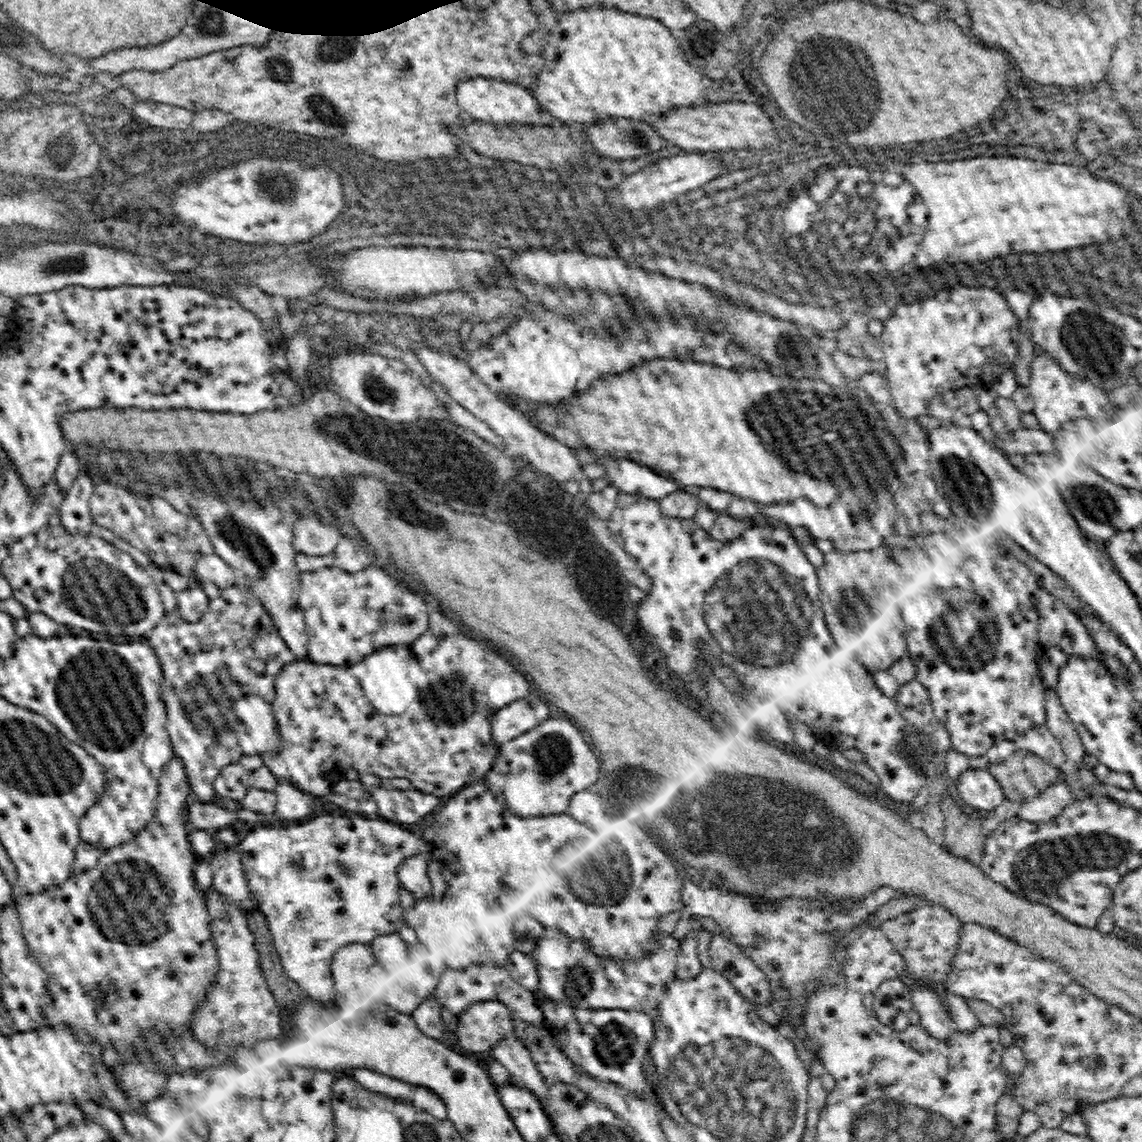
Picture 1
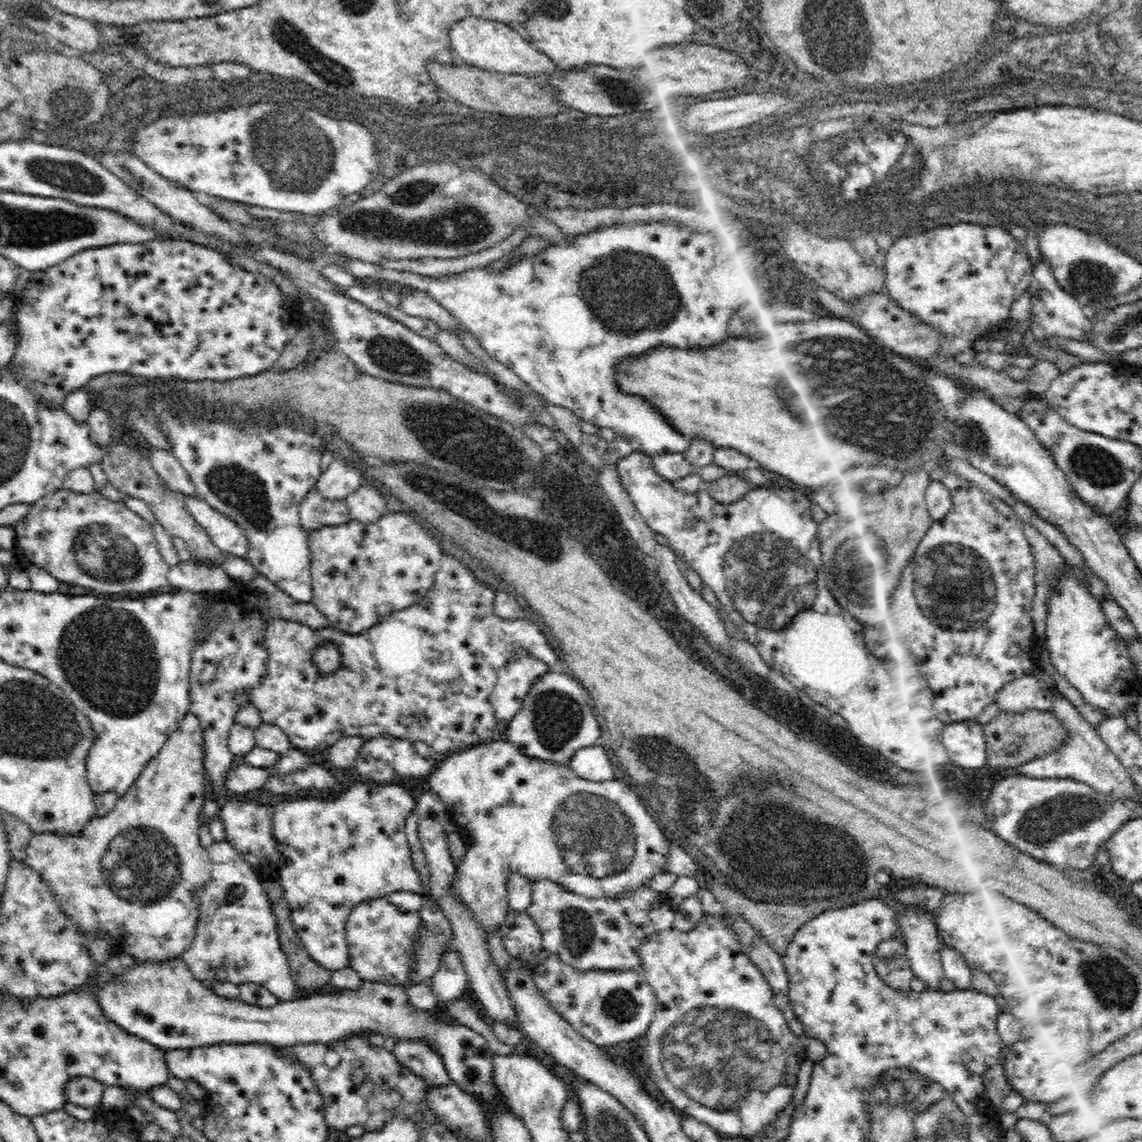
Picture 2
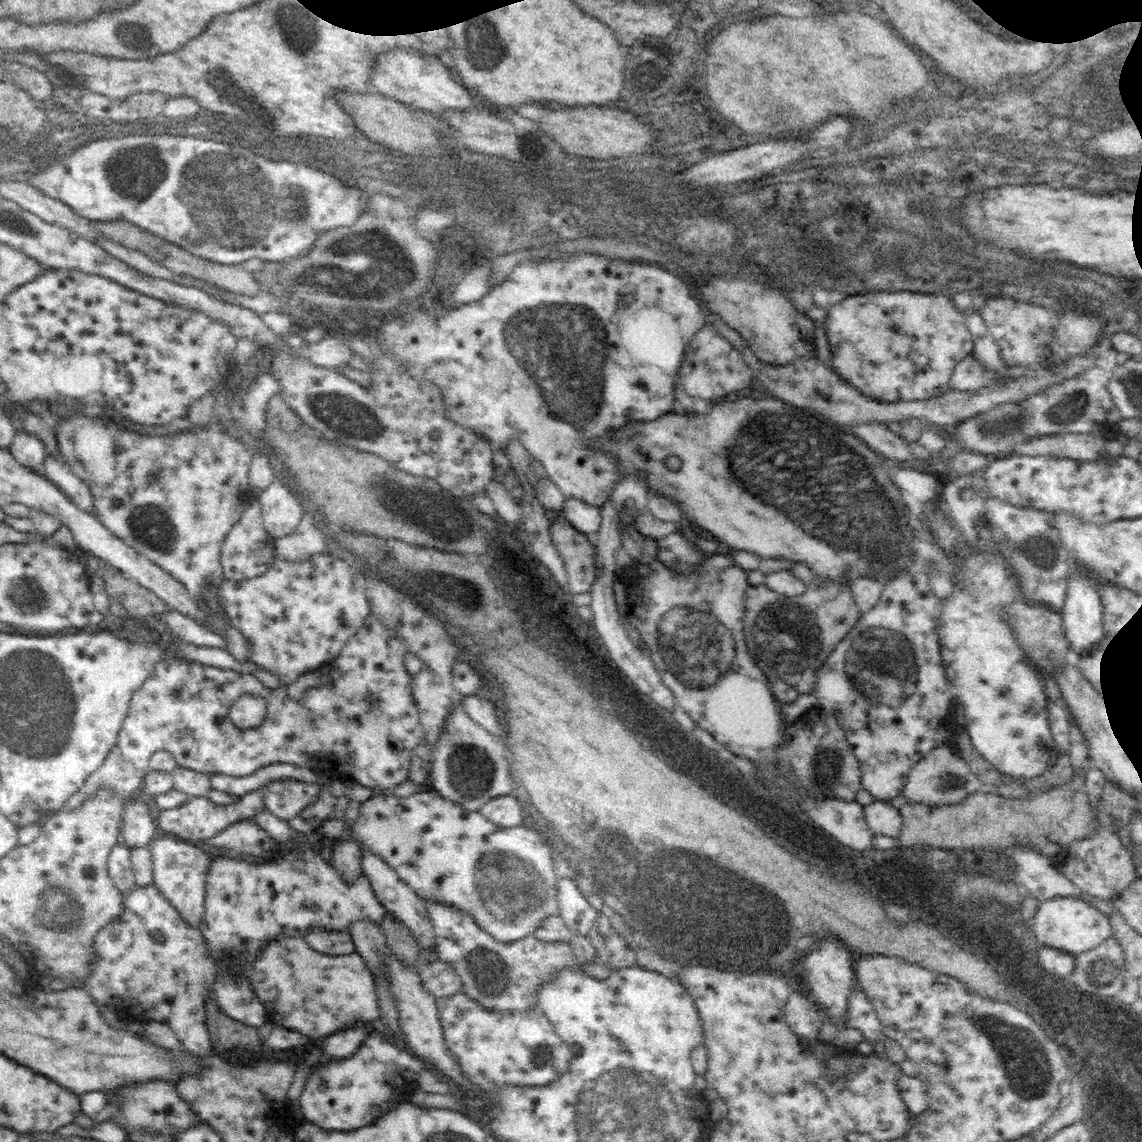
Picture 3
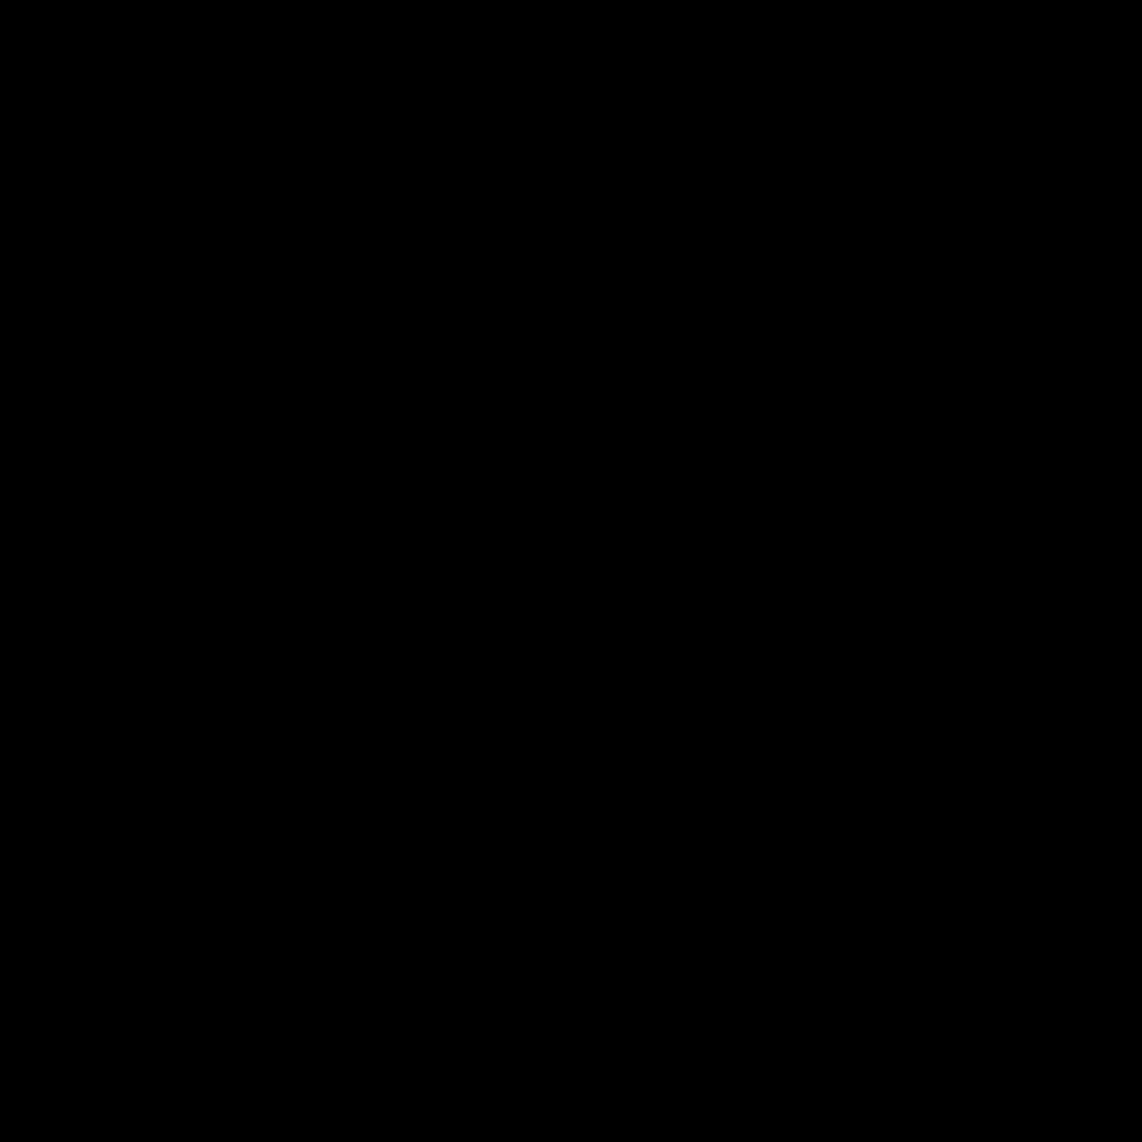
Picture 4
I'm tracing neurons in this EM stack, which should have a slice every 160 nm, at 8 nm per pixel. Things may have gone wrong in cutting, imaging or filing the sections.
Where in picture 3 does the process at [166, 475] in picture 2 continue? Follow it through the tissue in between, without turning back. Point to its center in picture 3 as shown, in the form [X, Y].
[56, 470]

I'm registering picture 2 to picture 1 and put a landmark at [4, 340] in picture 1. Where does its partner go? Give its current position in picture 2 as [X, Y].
[14, 303]

